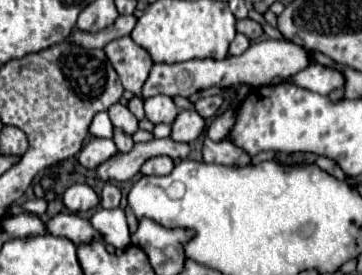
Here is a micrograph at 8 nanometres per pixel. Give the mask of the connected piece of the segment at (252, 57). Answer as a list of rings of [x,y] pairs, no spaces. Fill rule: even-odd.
[[[263,39],[259,43],[253,43],[245,53],[237,55],[237,57],[227,57],[223,61],[213,61],[213,59],[193,59],[193,61],[185,61],[185,63],[175,63],[175,65],[167,65],[167,63],[157,63],[151,67],[151,73],[143,85],[141,97],[149,99],[153,95],[181,95],[181,97],[191,97],[195,95],[199,89],[209,89],[209,87],[229,87],[229,85],[239,85],[239,83],[247,83],[253,87],[263,87],[269,85],[271,79],[275,77],[289,77],[299,73],[301,69],[305,69],[311,63],[311,55],[307,49],[285,41],[285,39]]]

